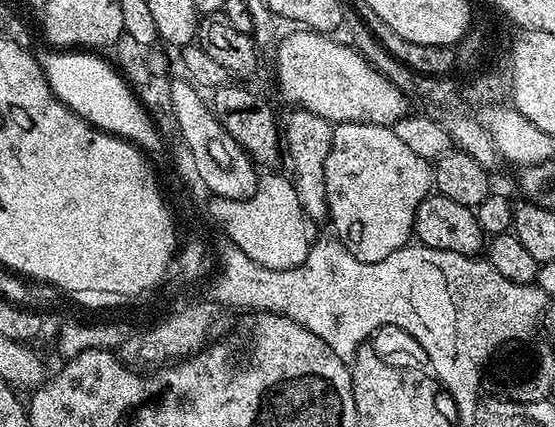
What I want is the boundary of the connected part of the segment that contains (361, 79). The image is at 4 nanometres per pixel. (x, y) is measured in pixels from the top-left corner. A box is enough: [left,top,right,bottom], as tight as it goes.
[275,30,410,125]

